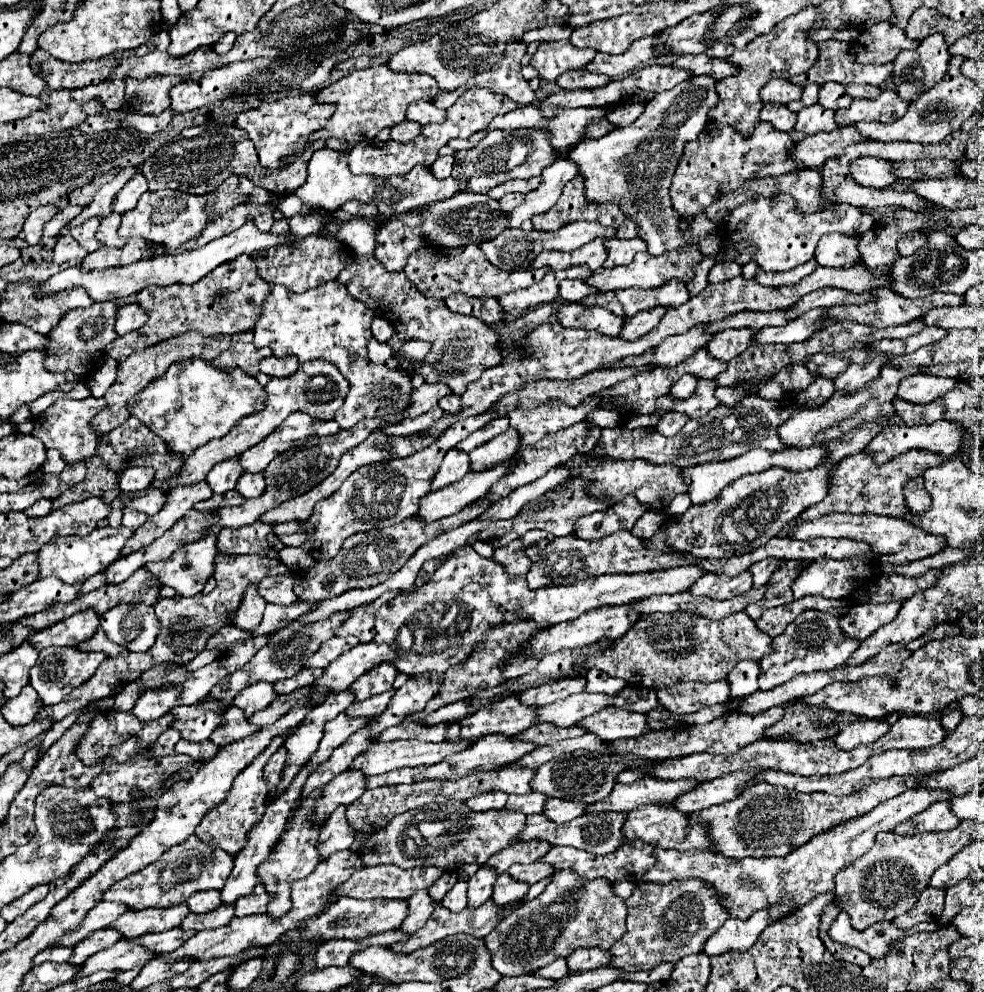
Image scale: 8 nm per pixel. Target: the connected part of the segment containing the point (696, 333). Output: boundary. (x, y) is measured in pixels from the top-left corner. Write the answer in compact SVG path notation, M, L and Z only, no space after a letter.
M699 323L683 335L669 335L667 339L663 339L663 343L659 343L651 351L645 351L643 355L621 359L621 361L615 363L615 367L617 365L641 367L641 365L647 365L647 363L655 363L659 367L673 367L679 361L683 361L687 355L691 355L693 351L697 351L699 347L705 347L709 343L709 339L713 335L709 335L705 331L707 327L709 327L707 323Z

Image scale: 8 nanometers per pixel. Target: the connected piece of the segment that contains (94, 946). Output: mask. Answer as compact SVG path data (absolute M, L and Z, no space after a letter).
M107 927L103 931L97 931L95 935L91 935L91 937L83 939L81 943L75 945L75 955L71 955L69 963L83 963L93 953L97 953L101 949L107 949L107 947L113 947L119 939L123 939L123 935L117 929Z

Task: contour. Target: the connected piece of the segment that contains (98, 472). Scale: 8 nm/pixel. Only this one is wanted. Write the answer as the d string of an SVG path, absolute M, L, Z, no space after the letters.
M95 455L91 457L87 463L91 463L91 473L75 487L71 487L69 491L65 491L61 497L53 499L53 507L63 507L67 503L73 503L73 501L83 501L87 497L93 497L93 495L103 495L105 491L113 491L117 489L119 485L119 477L115 471L103 467L103 461Z

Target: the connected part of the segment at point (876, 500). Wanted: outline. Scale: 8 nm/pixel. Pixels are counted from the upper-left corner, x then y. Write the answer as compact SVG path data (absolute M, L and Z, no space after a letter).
M911 449L911 451L905 451L897 457L893 457L891 461L887 461L883 465L877 465L867 451L849 455L837 463L827 497L823 501L807 507L807 511L803 511L803 517L799 515L799 519L817 519L819 515L837 513L837 511L879 513L879 515L889 515L889 517L901 517L903 511L907 511L907 503L903 499L901 489L903 489L903 483L907 483L909 475L921 475L925 469L941 465L949 459L959 459L959 451L947 457L947 455L931 453L927 449L921 449L921 451Z

